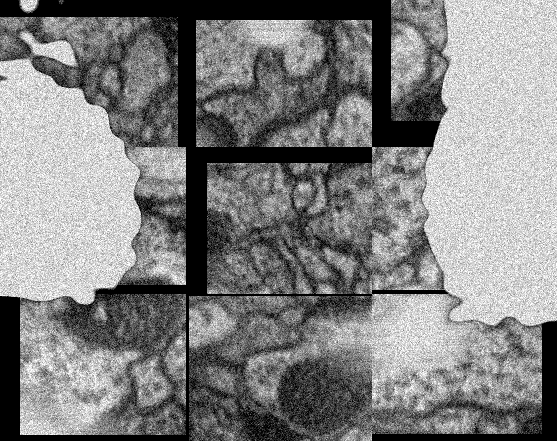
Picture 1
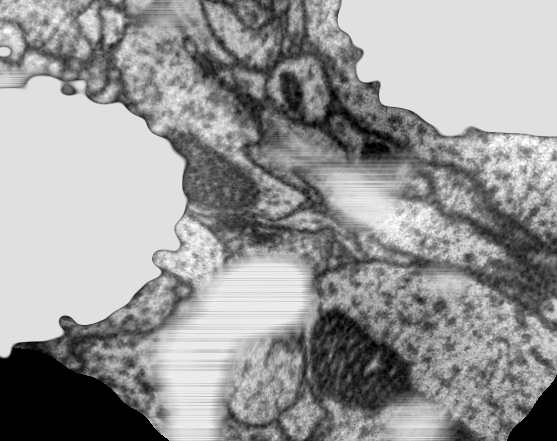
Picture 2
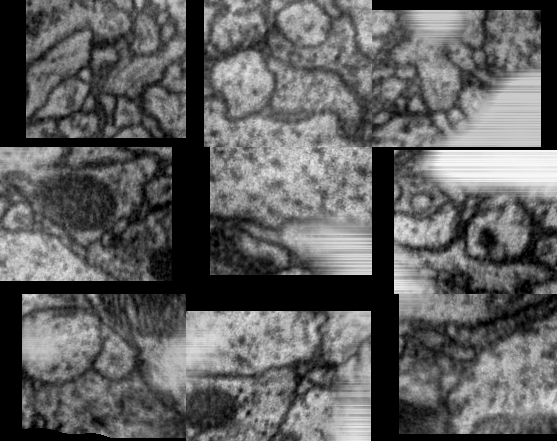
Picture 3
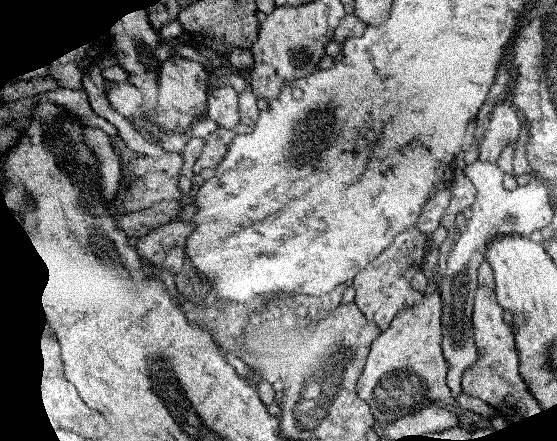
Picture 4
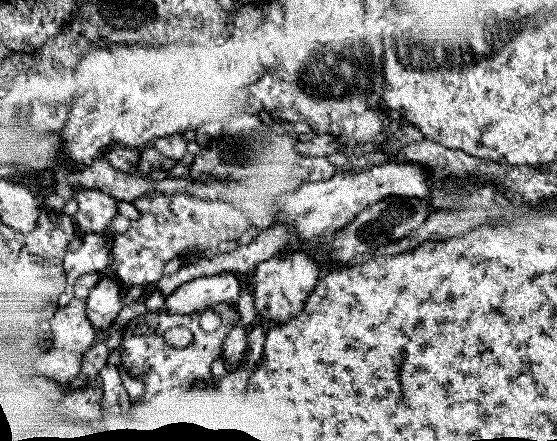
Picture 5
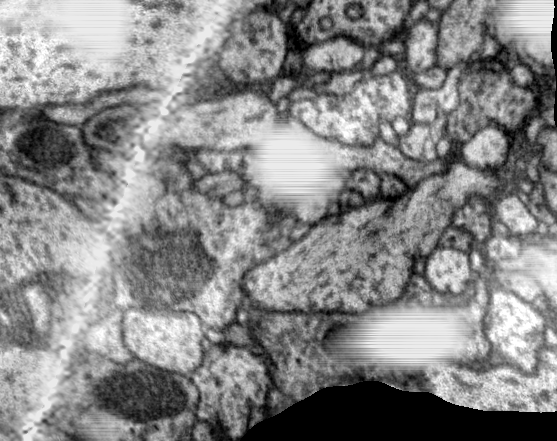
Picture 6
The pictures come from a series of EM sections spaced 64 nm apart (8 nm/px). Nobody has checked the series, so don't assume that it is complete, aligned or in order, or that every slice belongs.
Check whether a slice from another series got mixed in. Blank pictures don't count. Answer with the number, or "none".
4

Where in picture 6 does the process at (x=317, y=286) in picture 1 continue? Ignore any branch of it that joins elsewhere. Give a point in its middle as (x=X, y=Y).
(x=454, y=238)

